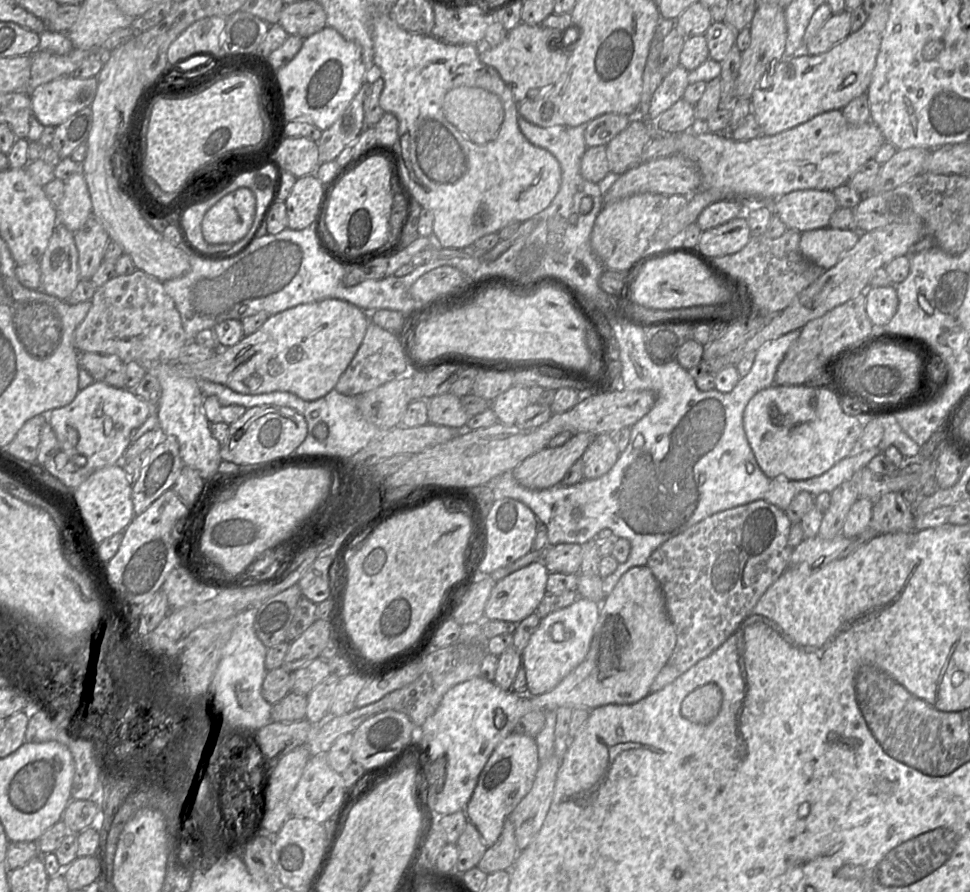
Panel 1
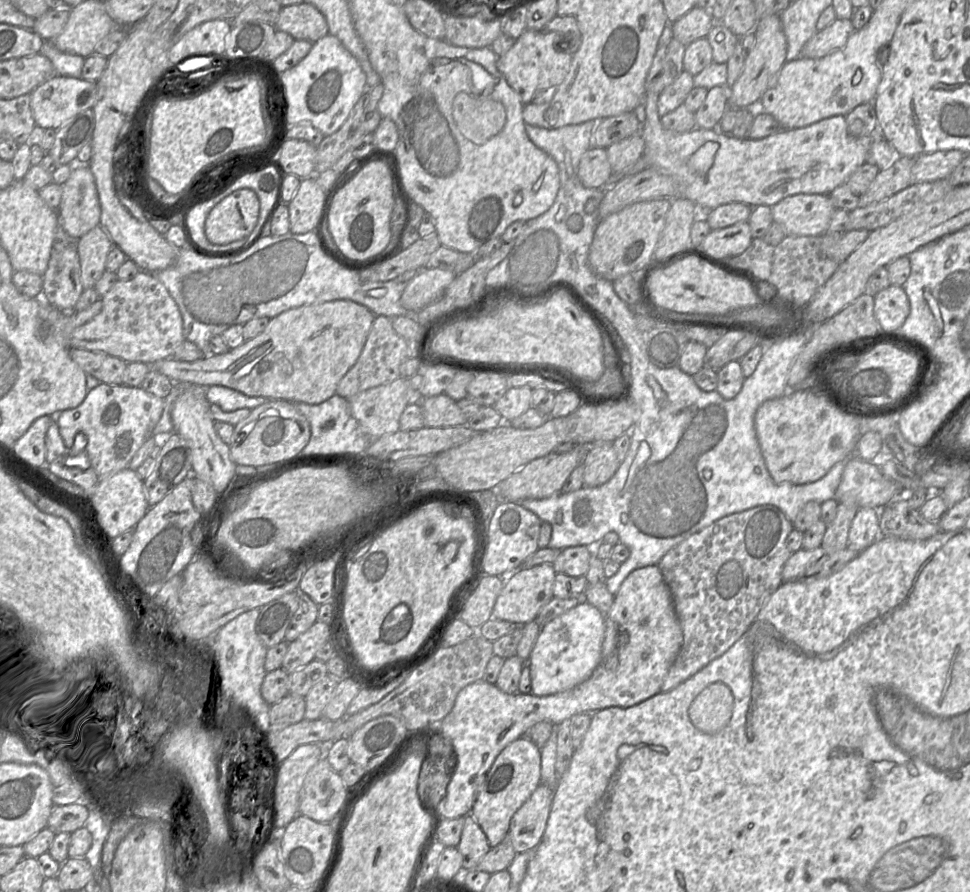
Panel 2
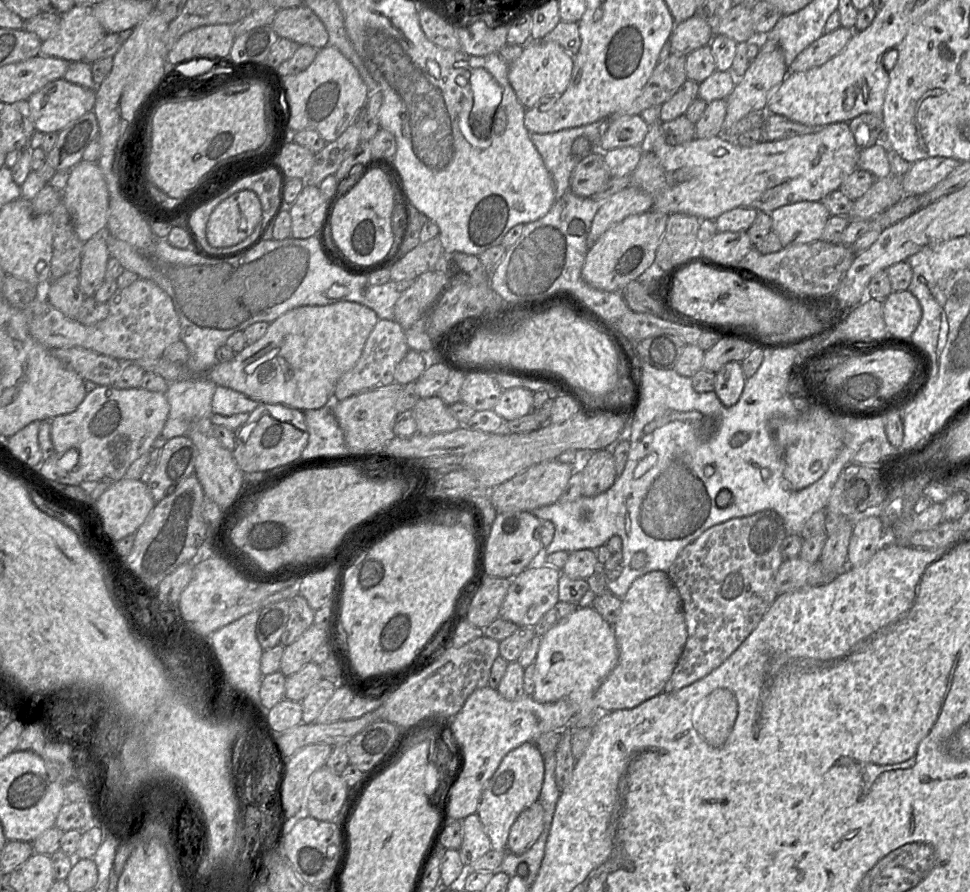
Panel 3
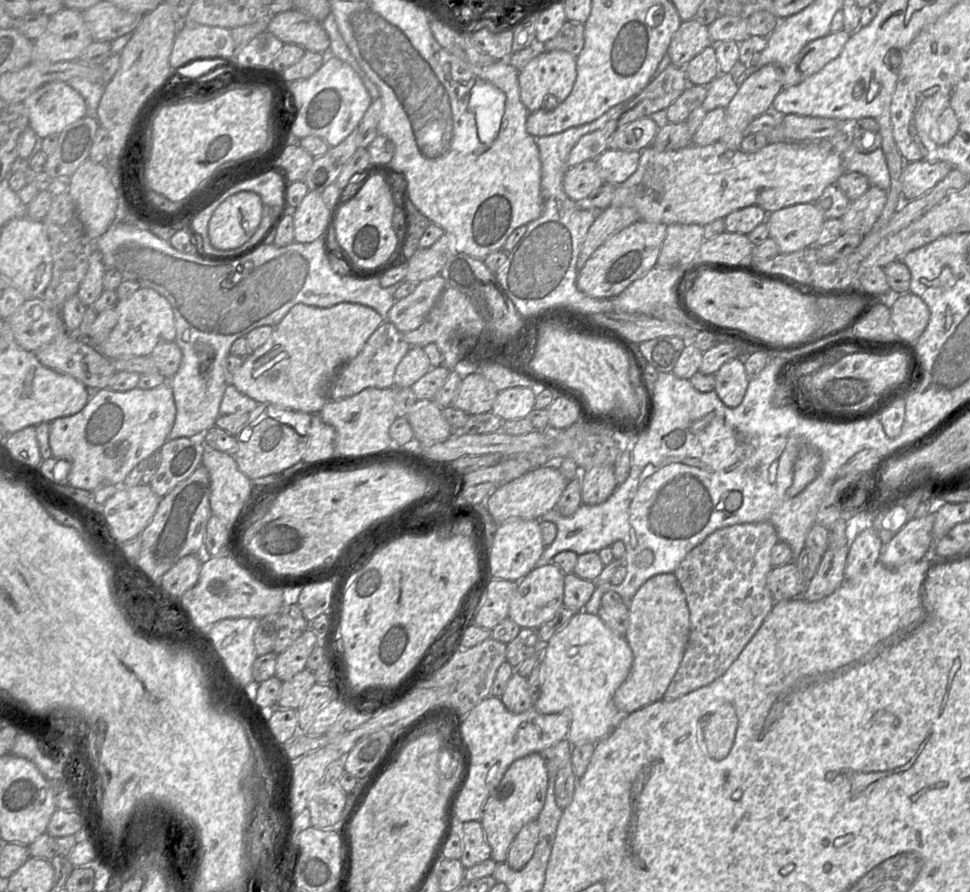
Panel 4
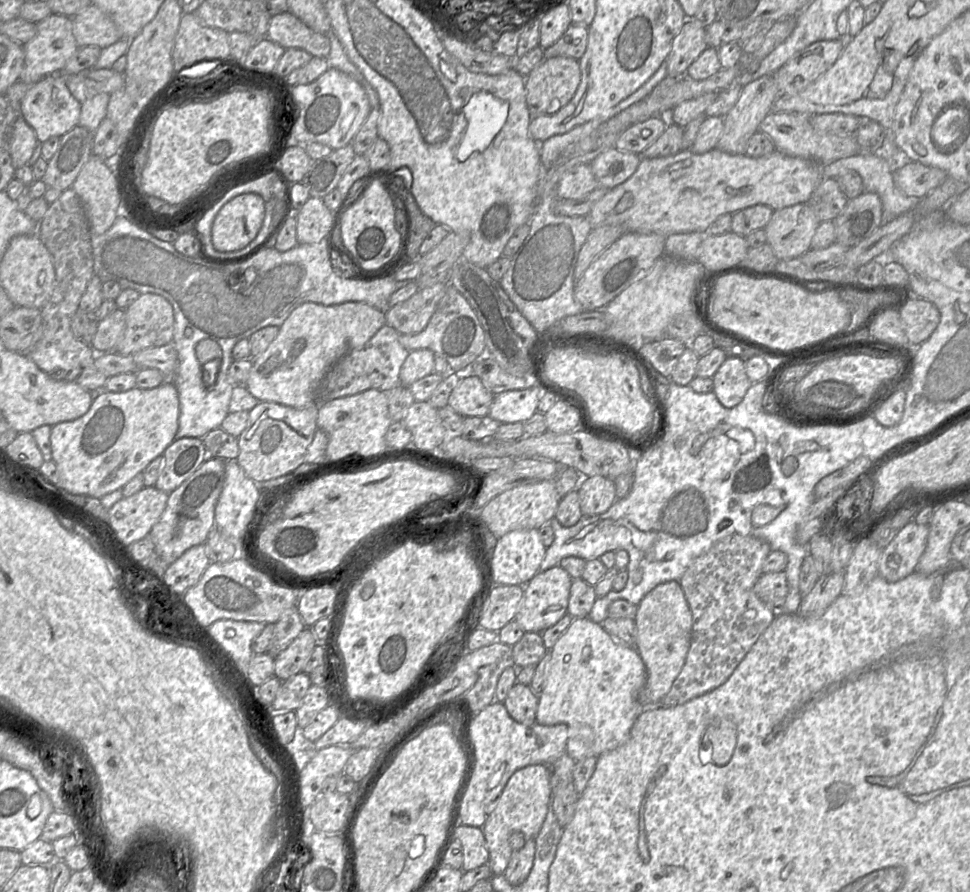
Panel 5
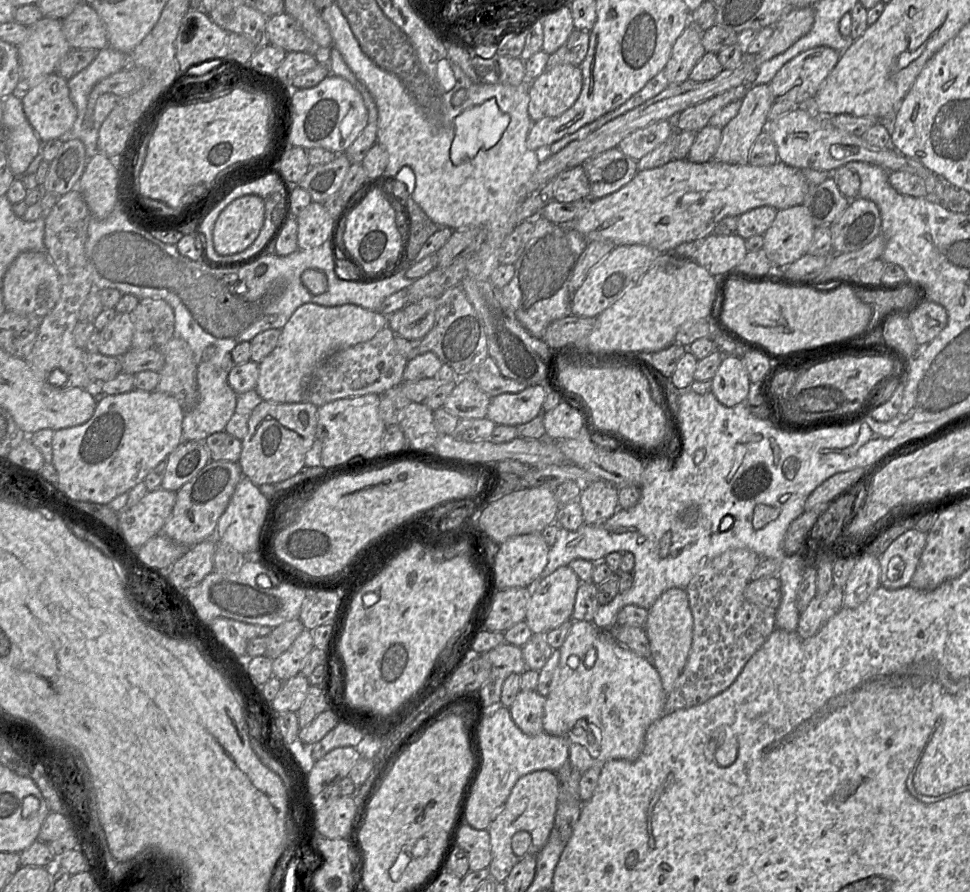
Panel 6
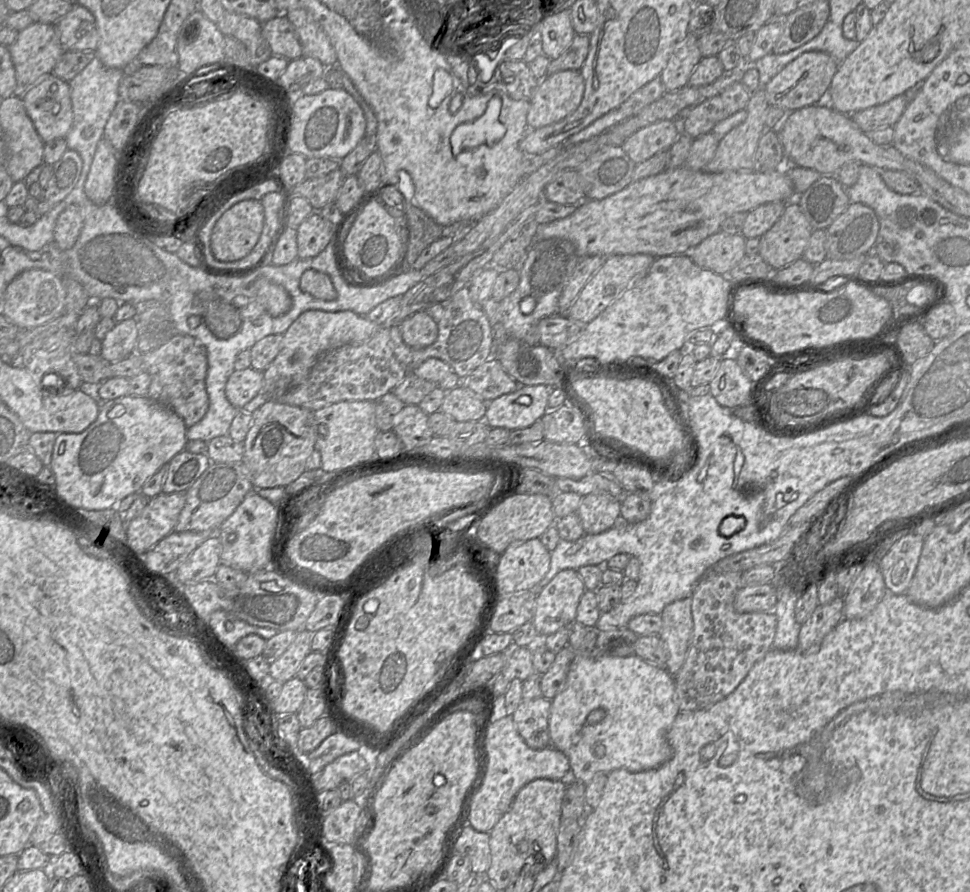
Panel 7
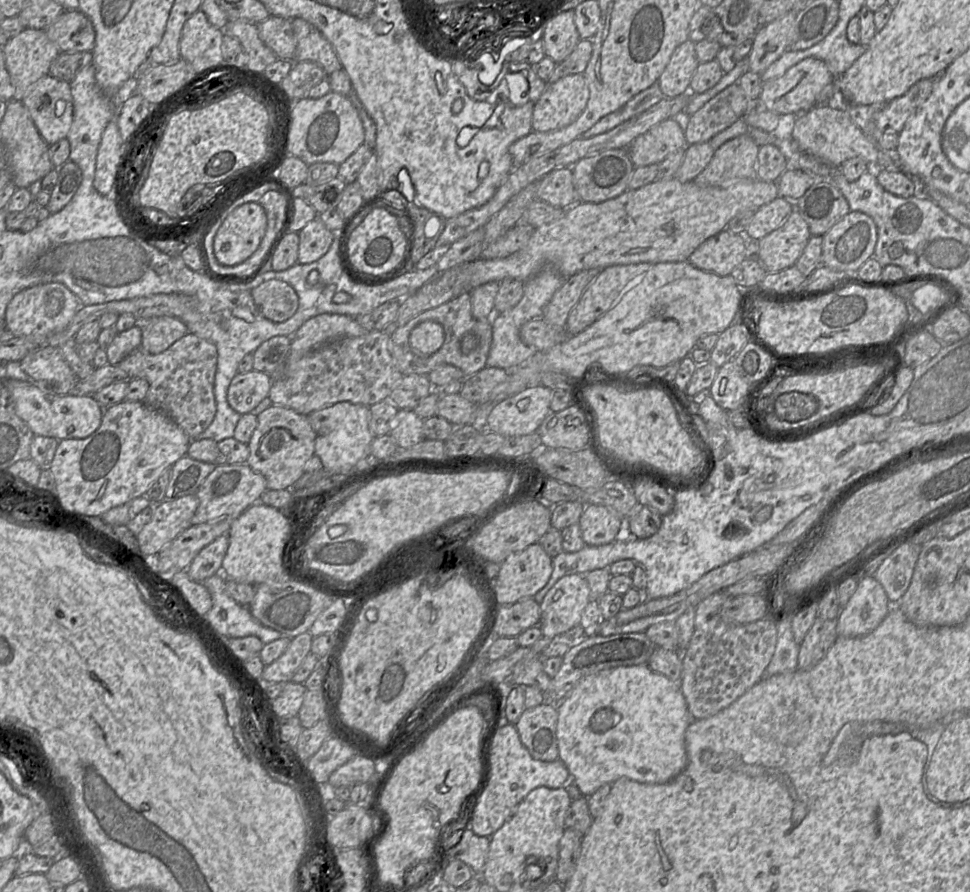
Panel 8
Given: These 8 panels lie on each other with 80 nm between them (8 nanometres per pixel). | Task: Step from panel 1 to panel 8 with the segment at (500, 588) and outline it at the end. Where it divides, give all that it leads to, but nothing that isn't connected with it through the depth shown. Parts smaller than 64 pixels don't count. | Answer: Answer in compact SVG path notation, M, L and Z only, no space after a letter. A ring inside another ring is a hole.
M585 575L560 578L547 592L540 606L539 627L542 636L554 638L565 632L577 632L582 612L591 600Z

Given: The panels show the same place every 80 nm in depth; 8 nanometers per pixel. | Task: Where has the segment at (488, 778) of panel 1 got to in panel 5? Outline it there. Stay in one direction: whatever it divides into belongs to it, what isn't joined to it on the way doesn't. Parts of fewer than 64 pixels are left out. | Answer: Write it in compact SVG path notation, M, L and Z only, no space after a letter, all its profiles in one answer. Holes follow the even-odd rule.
M546 764L526 766L509 778L482 827L492 875L504 875L512 851L521 849L529 839L535 840L548 813L551 797L550 774Z

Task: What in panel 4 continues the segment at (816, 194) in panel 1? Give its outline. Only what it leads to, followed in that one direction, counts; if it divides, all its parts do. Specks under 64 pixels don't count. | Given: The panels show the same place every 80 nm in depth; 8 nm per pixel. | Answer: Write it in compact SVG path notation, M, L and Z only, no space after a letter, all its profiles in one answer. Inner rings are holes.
M800 203L767 213L769 237L772 238L780 253L792 253L816 244L825 218L815 203Z

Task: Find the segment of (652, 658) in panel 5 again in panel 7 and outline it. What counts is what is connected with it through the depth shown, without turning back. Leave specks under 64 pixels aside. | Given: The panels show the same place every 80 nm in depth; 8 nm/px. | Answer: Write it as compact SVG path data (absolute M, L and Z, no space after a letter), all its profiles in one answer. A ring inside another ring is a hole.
M691 596L667 604L660 613L662 626L659 637L668 650L666 670L675 676L681 669L693 630Z

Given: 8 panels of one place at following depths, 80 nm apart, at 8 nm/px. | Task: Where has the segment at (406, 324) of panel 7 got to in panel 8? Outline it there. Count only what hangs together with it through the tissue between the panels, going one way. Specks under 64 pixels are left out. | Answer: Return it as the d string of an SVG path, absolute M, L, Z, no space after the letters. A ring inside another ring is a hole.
M429 320L419 323L411 330L409 344L415 355L429 357L442 347L444 338L442 325Z

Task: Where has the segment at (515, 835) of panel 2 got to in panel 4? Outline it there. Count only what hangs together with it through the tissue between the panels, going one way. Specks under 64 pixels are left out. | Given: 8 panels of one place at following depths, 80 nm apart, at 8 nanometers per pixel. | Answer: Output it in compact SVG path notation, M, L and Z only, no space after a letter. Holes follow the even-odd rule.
M538 821L525 824L514 838L507 856L507 864L513 870L522 869L532 858L539 840Z

